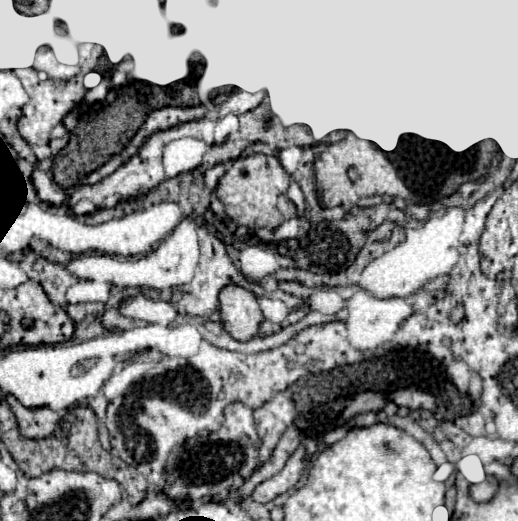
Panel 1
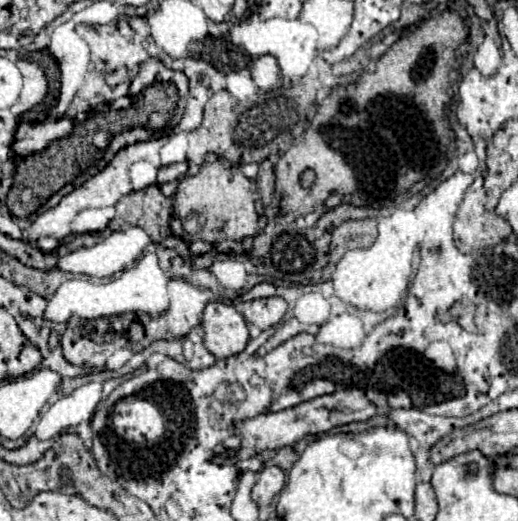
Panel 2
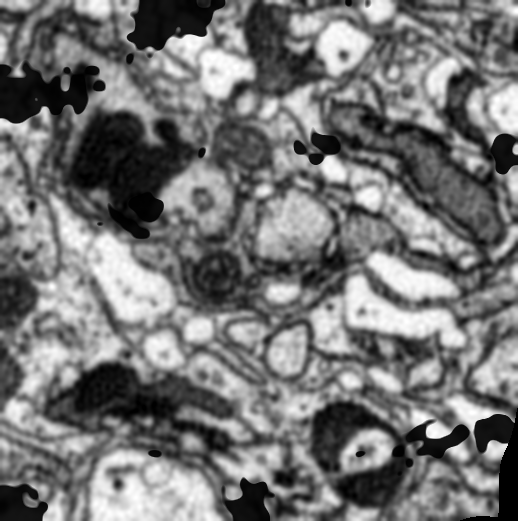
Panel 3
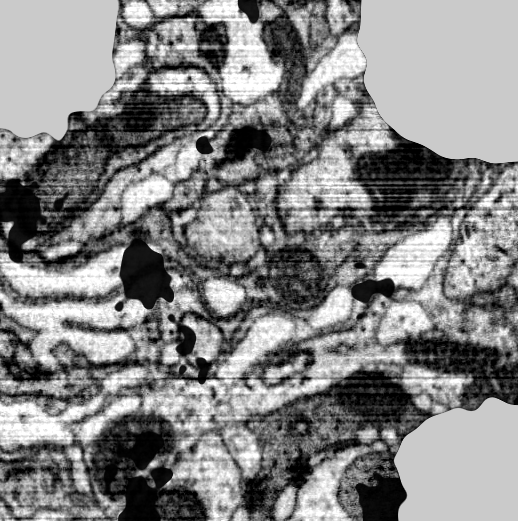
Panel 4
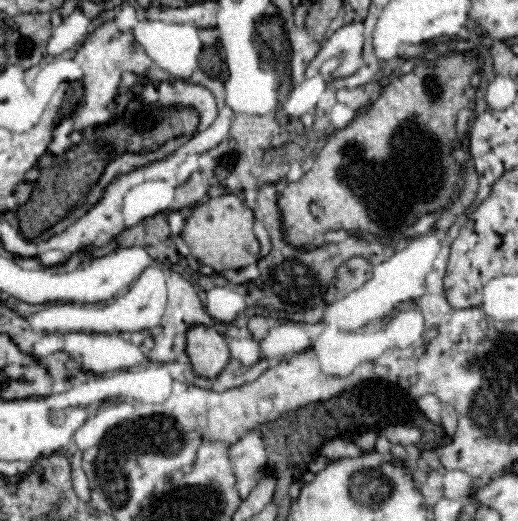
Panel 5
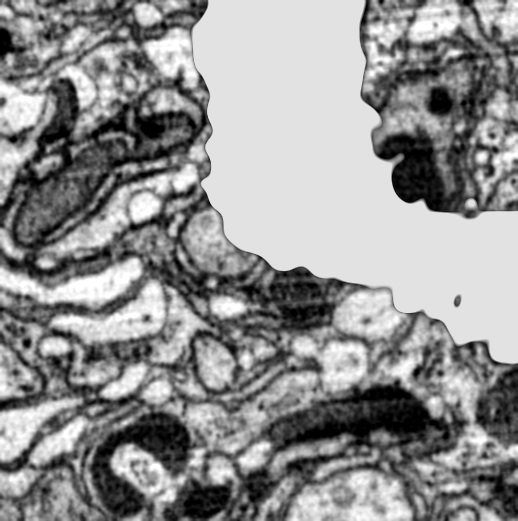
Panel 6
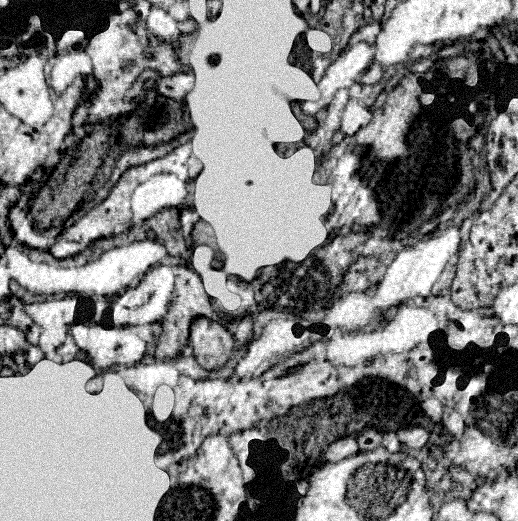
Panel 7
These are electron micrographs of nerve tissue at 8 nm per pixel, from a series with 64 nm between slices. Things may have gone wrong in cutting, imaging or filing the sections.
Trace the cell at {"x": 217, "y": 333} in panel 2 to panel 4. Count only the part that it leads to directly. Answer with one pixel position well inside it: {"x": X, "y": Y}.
{"x": 203, "y": 343}

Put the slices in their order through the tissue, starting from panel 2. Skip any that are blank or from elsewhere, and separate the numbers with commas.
2, 3, 6, 1, 5, 7, 4

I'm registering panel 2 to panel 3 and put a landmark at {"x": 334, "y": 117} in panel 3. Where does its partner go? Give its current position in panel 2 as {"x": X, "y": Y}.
{"x": 177, "y": 90}

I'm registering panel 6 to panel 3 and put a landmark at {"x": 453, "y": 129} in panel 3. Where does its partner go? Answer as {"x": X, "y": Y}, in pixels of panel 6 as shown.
{"x": 66, "y": 137}

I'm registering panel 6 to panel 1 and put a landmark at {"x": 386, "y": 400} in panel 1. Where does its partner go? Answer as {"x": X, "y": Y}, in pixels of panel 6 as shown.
{"x": 361, "y": 437}

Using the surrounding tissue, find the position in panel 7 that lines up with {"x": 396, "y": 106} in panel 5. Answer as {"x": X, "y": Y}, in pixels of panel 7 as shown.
{"x": 409, "y": 109}

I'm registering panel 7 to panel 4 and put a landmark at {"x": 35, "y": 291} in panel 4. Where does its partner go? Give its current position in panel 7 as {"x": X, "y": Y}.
{"x": 44, "y": 285}

